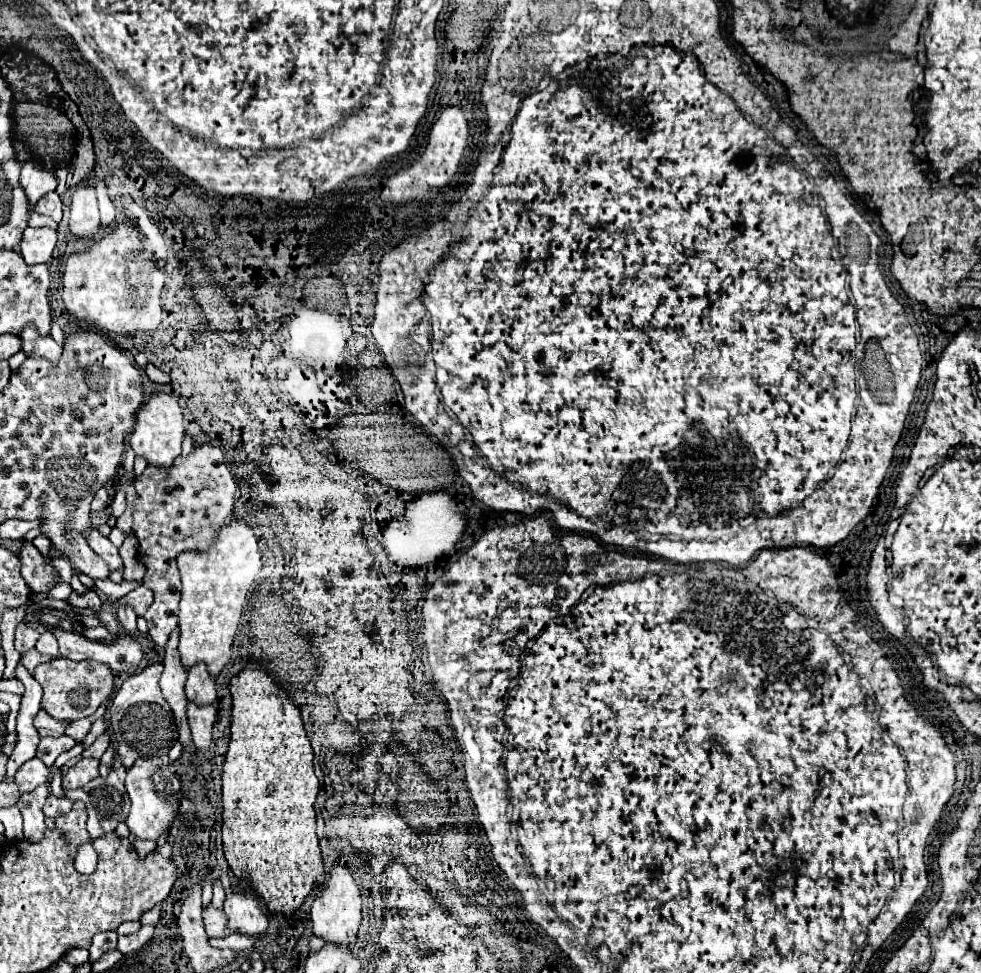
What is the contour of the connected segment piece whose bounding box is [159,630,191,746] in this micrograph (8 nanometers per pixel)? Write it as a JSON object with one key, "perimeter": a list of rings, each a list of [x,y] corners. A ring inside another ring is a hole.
{"perimeter":[[[173,630],[173,634],[169,634],[169,642],[165,646],[165,670],[161,674],[159,686],[161,692],[165,696],[165,700],[169,702],[177,728],[179,728],[179,740],[183,742],[183,746],[187,746],[191,742],[191,732],[187,726],[187,698],[183,692],[185,680],[187,680],[187,670],[181,666],[179,654],[177,654],[177,644],[179,644],[179,630]]]}

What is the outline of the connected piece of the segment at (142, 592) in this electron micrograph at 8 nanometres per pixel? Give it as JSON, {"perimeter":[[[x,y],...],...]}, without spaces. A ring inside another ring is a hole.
{"perimeter":[[[139,586],[139,588],[131,590],[129,594],[125,594],[123,598],[115,600],[113,602],[113,610],[121,608],[121,606],[131,606],[139,616],[143,616],[151,602],[153,602],[153,592],[149,588],[145,588],[145,586]]]}

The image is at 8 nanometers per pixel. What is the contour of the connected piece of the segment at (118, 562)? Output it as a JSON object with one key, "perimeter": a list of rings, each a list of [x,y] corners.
{"perimeter":[[[97,528],[89,532],[89,546],[109,564],[111,570],[123,568],[123,560],[121,560],[121,556],[119,556],[119,548],[113,546],[113,544],[109,542],[109,538],[101,536]]]}

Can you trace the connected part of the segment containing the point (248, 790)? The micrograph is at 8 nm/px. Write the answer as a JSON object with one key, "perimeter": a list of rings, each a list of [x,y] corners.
{"perimeter":[[[251,662],[247,668],[243,668],[229,684],[231,696],[233,696],[233,716],[231,716],[231,742],[229,742],[229,750],[225,756],[225,764],[223,764],[223,850],[225,850],[225,858],[229,868],[233,870],[233,874],[237,876],[237,880],[247,882],[247,886],[251,888],[253,894],[257,894],[267,910],[271,914],[279,912],[285,918],[291,918],[295,914],[295,910],[301,908],[303,900],[311,894],[313,888],[321,888],[323,880],[325,880],[325,872],[323,872],[323,862],[321,862],[321,850],[319,850],[319,842],[317,842],[317,834],[315,834],[315,796],[319,792],[319,782],[317,776],[313,772],[313,750],[311,744],[305,736],[303,730],[303,722],[301,722],[301,714],[299,708],[295,704],[291,704],[291,700],[287,698],[287,694],[283,692],[283,688],[279,688],[275,684],[275,680],[255,662]]]}

